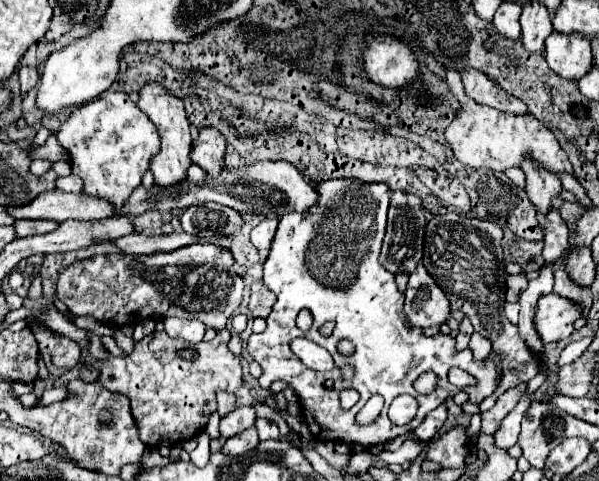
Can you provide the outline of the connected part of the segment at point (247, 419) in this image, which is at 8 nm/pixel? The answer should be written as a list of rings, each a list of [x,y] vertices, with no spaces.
[[[238,407],[220,421],[220,435],[224,439],[234,437],[234,435],[246,431],[248,427],[252,427],[254,419],[256,419],[256,413],[252,407]]]

